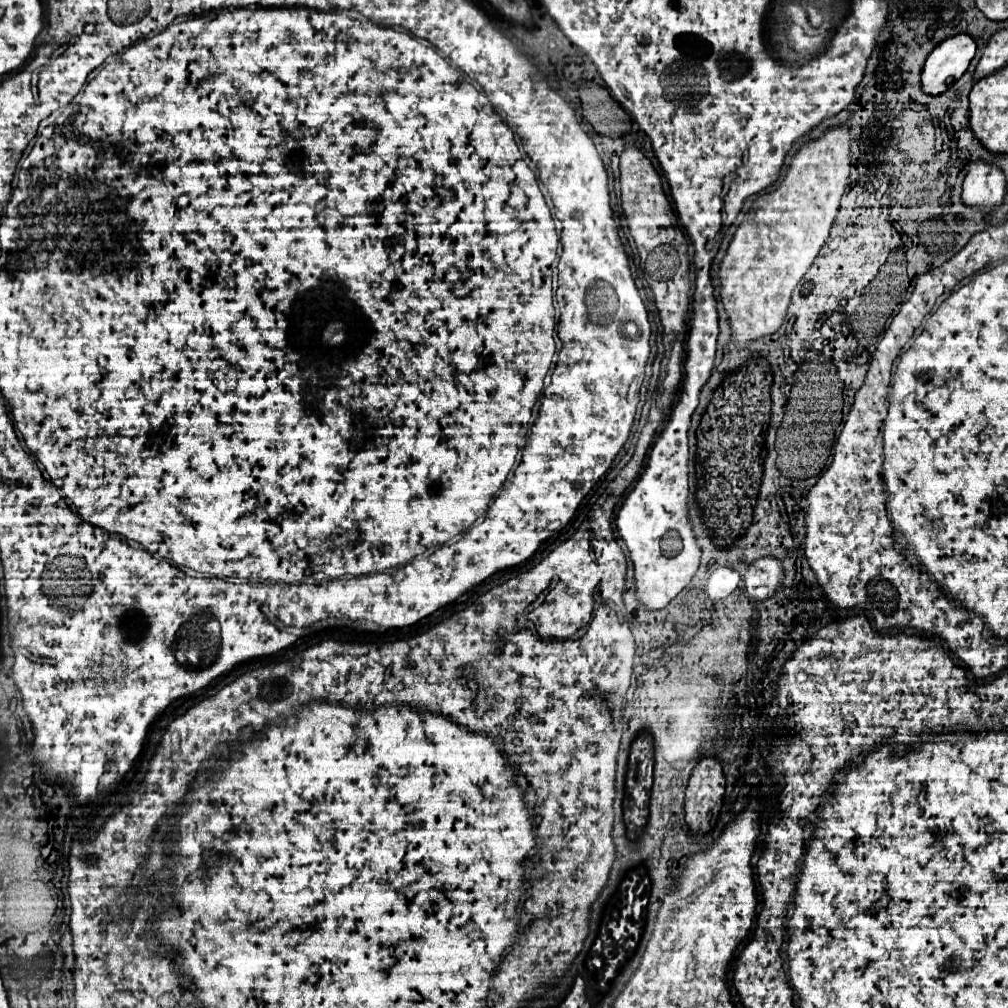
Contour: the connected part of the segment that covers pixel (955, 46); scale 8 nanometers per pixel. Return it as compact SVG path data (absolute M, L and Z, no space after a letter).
M959 33L941 41L925 61L921 73L923 91L929 95L947 91L949 85L967 71L971 59L975 57L975 51L977 41L967 33Z

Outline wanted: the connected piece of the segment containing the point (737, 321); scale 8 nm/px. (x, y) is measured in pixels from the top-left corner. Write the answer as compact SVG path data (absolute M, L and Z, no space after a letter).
M843 123L827 129L827 133L823 133L819 139L801 145L801 149L793 155L793 161L787 167L787 175L781 179L777 189L755 199L753 209L747 213L745 221L737 227L733 241L721 261L719 277L721 277L721 299L733 329L733 341L739 347L745 347L749 341L759 339L763 335L775 333L781 327L795 285L805 275L819 249L825 245L853 167L849 131L851 127Z

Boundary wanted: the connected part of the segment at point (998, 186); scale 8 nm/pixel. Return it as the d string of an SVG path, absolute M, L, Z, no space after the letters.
M977 159L969 167L969 173L963 181L963 193L961 193L963 203L993 207L1001 205L1003 197L1005 197L1005 173L997 165Z

